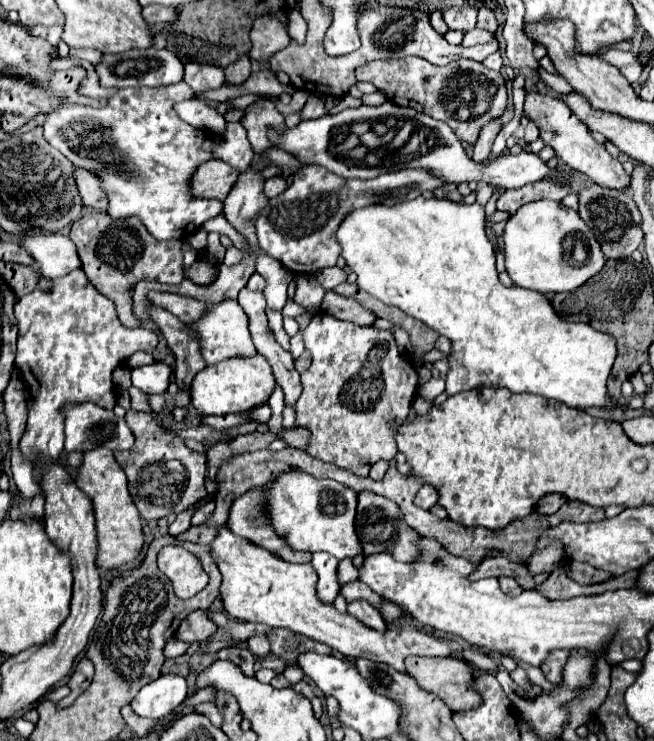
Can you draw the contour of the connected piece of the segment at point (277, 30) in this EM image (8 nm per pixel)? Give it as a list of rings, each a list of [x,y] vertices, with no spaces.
[[[264,14],[254,20],[254,26],[250,30],[250,40],[252,40],[250,58],[268,60],[272,54],[290,44],[288,26],[284,26],[278,18]]]

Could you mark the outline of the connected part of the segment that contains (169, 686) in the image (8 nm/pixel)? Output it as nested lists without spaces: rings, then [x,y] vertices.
[[[166,674],[146,684],[136,694],[136,698],[132,700],[132,710],[138,716],[160,720],[168,716],[176,706],[180,706],[186,694],[188,694],[186,680],[176,674]]]

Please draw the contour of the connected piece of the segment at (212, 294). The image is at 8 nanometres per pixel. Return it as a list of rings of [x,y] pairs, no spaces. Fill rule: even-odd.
[[[242,252],[244,260],[238,266],[220,268],[218,280],[210,286],[198,286],[192,280],[184,280],[180,286],[170,286],[170,292],[182,294],[200,302],[222,302],[222,300],[236,300],[238,292],[246,286],[248,278],[254,274],[254,258],[248,252]]]

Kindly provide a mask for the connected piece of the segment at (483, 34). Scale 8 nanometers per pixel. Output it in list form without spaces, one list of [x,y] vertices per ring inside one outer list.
[[[474,28],[474,30],[470,30],[470,32],[466,32],[466,34],[464,34],[462,44],[464,44],[464,46],[476,46],[476,44],[484,44],[484,42],[492,40],[492,36],[494,36],[494,34],[486,32],[486,30],[478,30],[478,28]]]

